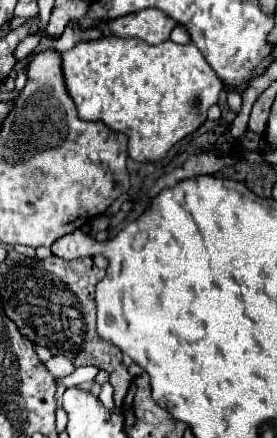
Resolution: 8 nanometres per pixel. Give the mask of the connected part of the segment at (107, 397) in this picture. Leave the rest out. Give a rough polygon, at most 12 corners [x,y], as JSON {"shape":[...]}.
{"shape":[[111,384],[101,386],[99,400],[111,412],[119,412],[113,404]]}

